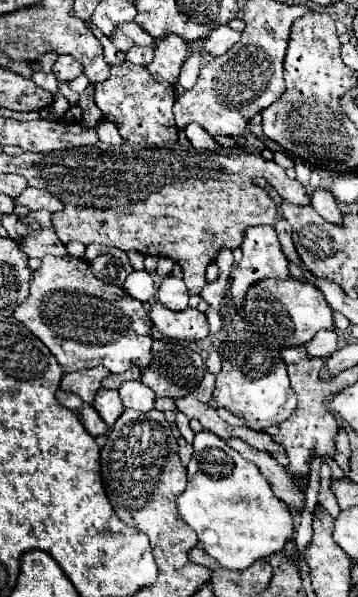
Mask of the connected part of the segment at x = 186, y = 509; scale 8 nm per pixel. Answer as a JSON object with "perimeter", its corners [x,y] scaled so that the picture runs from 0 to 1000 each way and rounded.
{"perimeter":[[[584,722],[545,729],[539,752],[545,759],[522,779],[528,809],[494,836],[494,849],[506,869],[550,893],[556,916],[651,956],[679,956],[712,940],[785,923],[818,899],[818,866],[723,786]]]}

